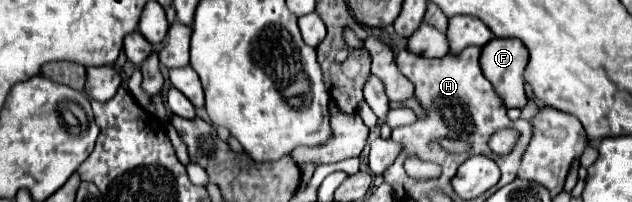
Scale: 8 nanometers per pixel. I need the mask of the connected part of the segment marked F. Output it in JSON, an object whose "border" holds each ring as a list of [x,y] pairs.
{"border":[[[491,38],[481,48],[481,70],[495,86],[495,92],[501,96],[507,108],[523,108],[527,104],[523,90],[523,70],[527,60],[527,48],[517,38]]]}

